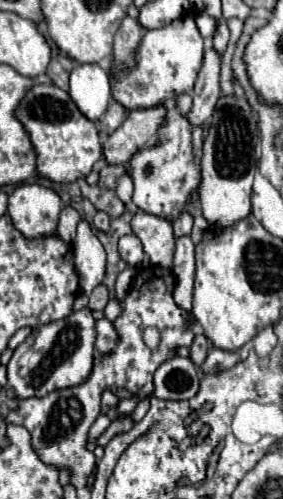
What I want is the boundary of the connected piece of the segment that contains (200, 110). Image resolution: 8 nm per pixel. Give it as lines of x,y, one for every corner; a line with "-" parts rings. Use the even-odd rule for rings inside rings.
207,49
205,59
203,59
203,67
201,67
199,77
193,87
193,107
189,113
183,115
183,117
187,117
191,127
199,127
211,119
215,103
221,95
219,69
221,69
219,53
213,49

